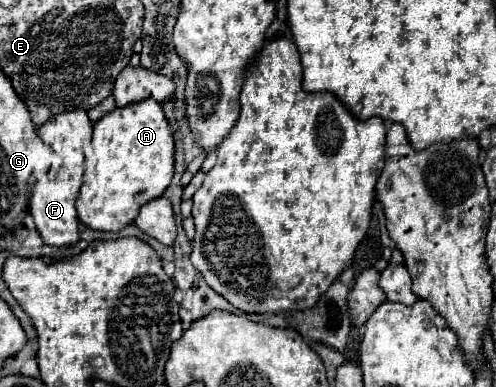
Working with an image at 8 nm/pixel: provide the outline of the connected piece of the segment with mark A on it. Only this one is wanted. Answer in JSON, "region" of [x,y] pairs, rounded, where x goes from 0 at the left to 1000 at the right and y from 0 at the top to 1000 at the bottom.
{"region":[[[313,256],[236,276],[188,318],[188,364],[171,406],[155,556],[196,597],[240,597],[268,576],[280,535],[337,488],[349,457],[349,349]]]}

